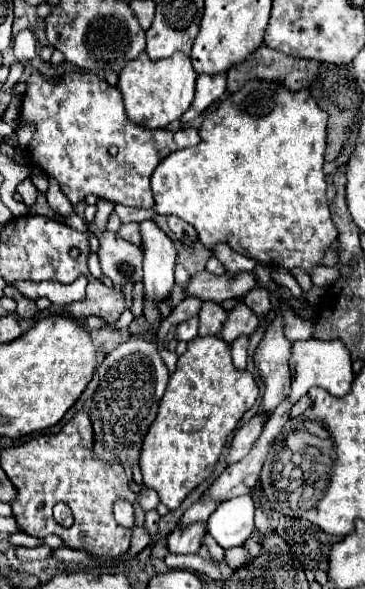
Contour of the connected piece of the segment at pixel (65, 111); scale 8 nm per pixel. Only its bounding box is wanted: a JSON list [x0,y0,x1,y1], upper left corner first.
[21,71,201,207]

